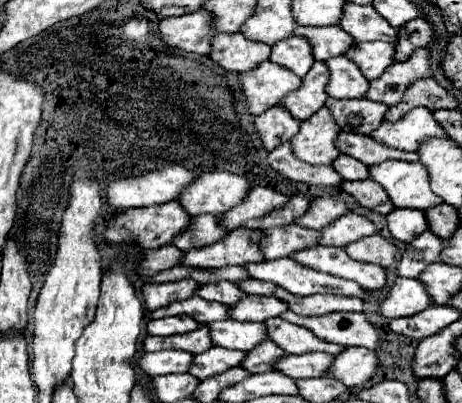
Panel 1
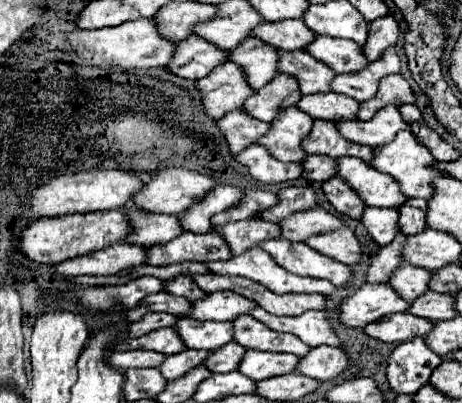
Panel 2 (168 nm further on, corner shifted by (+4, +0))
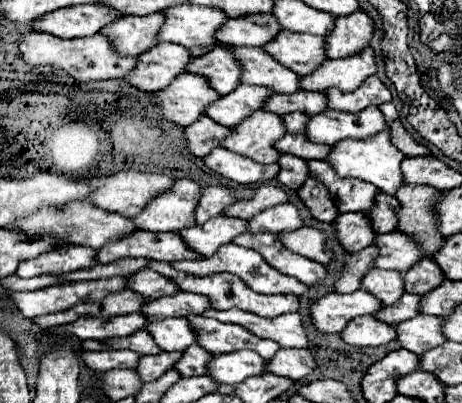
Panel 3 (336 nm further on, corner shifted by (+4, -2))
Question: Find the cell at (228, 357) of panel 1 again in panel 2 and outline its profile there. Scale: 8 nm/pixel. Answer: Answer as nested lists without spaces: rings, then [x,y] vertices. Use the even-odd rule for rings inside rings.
[[[186,349],[182,353],[176,355],[168,355],[166,361],[162,363],[160,371],[166,379],[174,379],[174,377],[184,377],[190,369],[202,365],[206,361],[206,357],[210,357],[210,351],[194,351],[194,349]]]

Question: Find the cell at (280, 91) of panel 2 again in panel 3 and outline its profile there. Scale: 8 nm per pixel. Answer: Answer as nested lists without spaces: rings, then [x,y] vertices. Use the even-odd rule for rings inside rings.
[[[238,85],[230,95],[224,95],[206,107],[204,115],[214,119],[218,125],[234,127],[246,119],[252,111],[262,109],[266,97],[274,91],[258,85]]]

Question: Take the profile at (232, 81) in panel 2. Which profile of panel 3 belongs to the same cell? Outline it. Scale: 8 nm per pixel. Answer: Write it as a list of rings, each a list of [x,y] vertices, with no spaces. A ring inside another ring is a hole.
[[[182,73],[170,87],[154,91],[154,105],[160,109],[162,119],[186,127],[194,123],[202,109],[216,101],[220,95],[200,75]]]

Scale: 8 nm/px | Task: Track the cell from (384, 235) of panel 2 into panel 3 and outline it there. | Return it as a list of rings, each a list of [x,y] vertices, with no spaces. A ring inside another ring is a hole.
[[[342,213],[338,221],[334,221],[336,241],[342,245],[344,251],[360,251],[374,243],[374,231],[370,225],[368,215],[364,213]]]

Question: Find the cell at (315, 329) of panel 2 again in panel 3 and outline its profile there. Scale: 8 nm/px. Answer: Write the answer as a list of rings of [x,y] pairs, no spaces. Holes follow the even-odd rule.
[[[228,309],[228,311],[206,311],[206,317],[218,319],[222,323],[234,323],[246,327],[250,333],[276,341],[282,347],[308,347],[308,337],[302,327],[302,317],[298,313],[284,313],[274,319],[250,315],[248,311]]]

